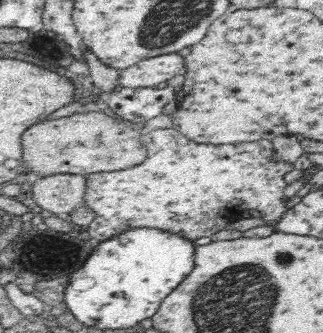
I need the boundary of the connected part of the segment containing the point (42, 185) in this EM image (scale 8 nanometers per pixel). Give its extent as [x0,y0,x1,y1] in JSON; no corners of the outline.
[31,175,85,217]

